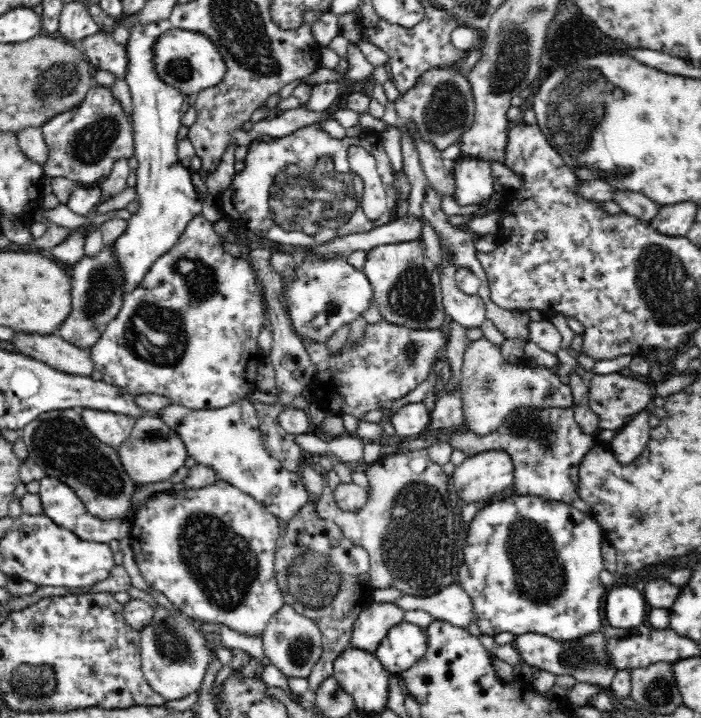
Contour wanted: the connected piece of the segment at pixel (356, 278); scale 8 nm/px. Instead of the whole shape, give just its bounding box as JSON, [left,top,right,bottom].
[283,257,376,342]

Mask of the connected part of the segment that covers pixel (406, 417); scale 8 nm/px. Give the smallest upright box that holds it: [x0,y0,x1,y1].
[391,402,431,438]

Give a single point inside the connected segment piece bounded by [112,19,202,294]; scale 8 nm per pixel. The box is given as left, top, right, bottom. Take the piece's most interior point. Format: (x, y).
(167, 200)

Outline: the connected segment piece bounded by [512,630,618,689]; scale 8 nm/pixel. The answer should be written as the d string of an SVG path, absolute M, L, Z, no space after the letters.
M600 630L600 632L588 634L584 638L578 638L578 640L571 640L570 642L558 642L544 634L527 632L526 634L516 635L512 645L519 652L520 660L526 664L544 669L550 674L570 674L570 676L574 676L578 683L586 682L607 689L618 670L609 664L606 643L605 633Z

